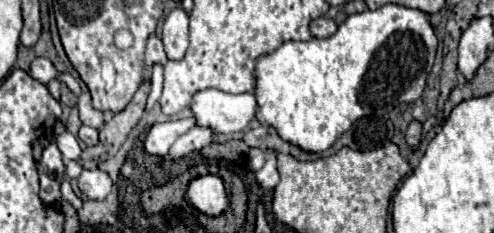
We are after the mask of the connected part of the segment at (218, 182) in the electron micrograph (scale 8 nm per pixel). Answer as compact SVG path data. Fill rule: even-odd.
M207 174L207 176L199 176L189 184L187 190L187 200L203 214L207 216L219 216L229 200L223 188L223 180L215 174Z

